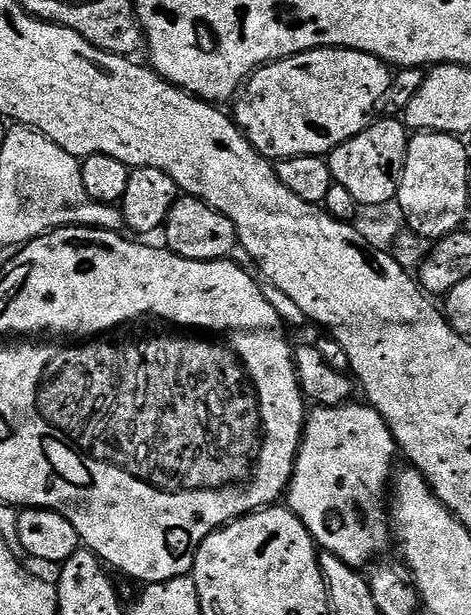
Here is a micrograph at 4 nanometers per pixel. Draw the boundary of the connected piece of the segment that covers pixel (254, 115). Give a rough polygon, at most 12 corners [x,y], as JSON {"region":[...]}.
{"region":[[374,55],[257,68],[235,122],[270,161],[325,157],[389,88]]}

